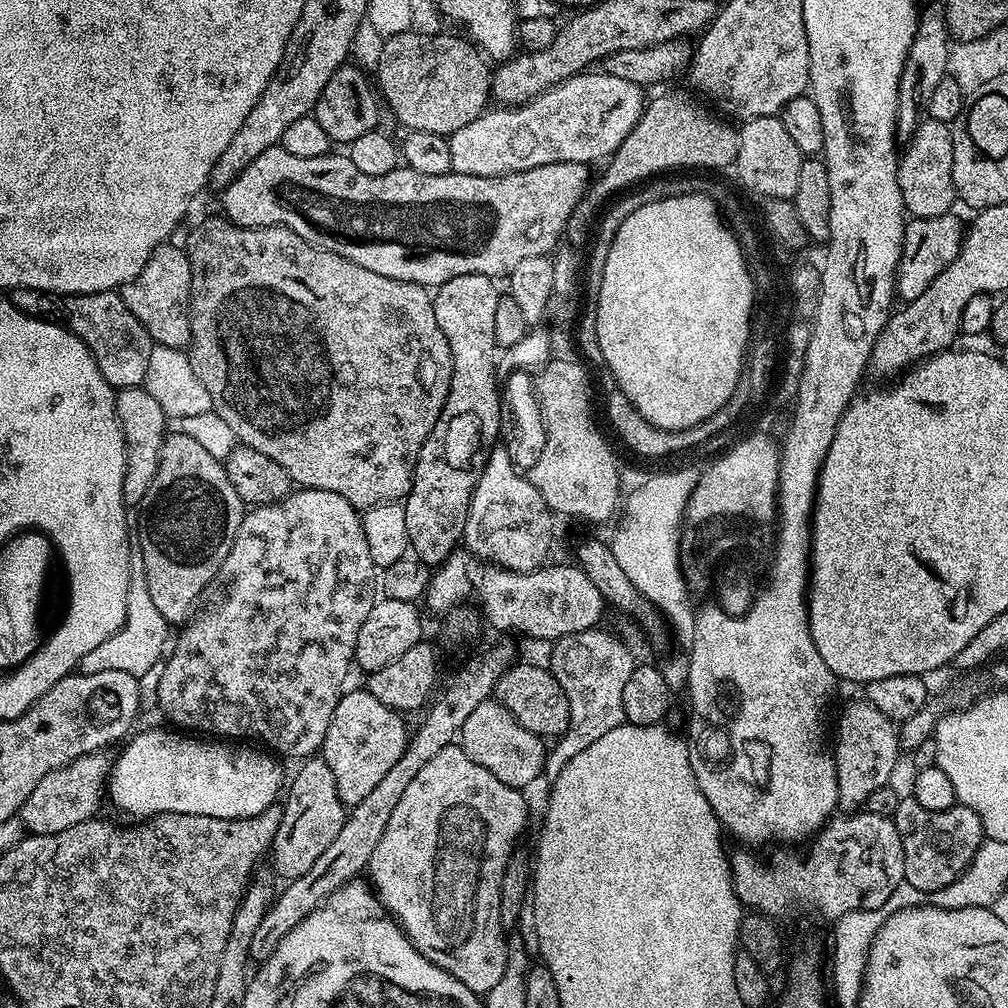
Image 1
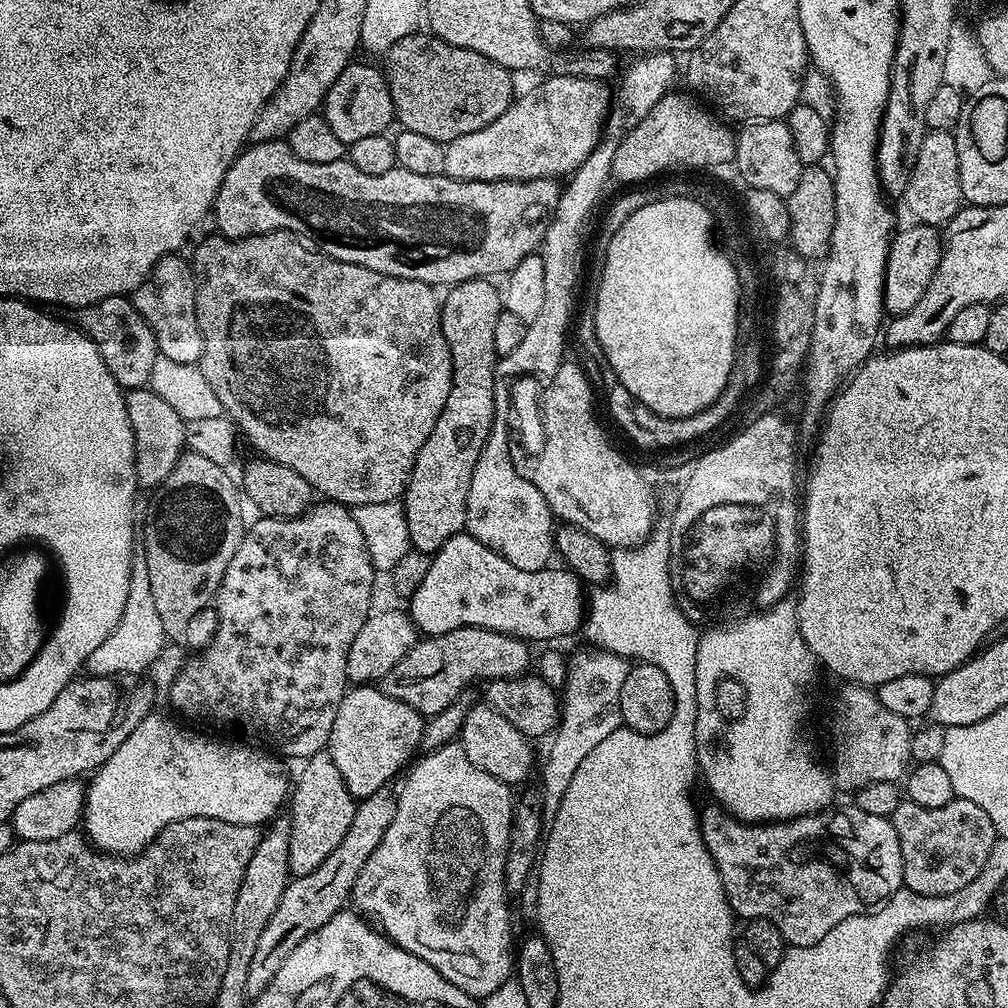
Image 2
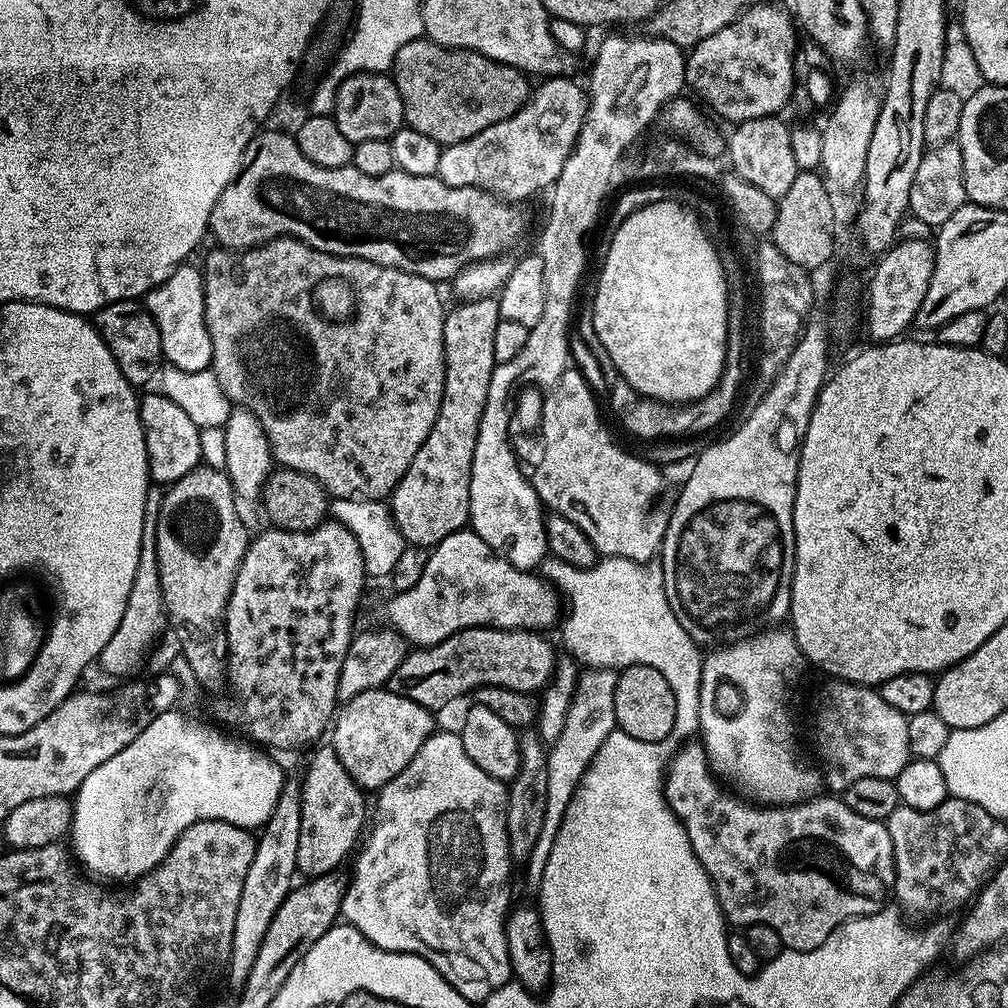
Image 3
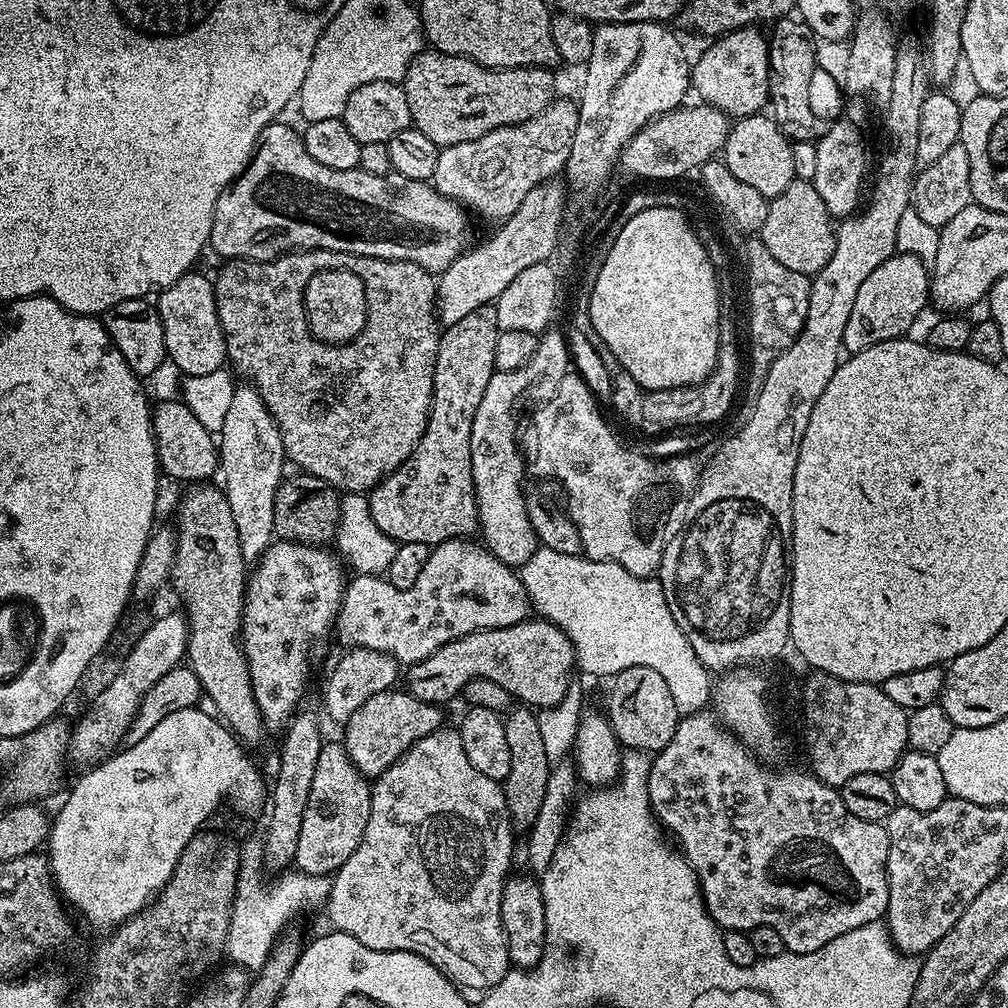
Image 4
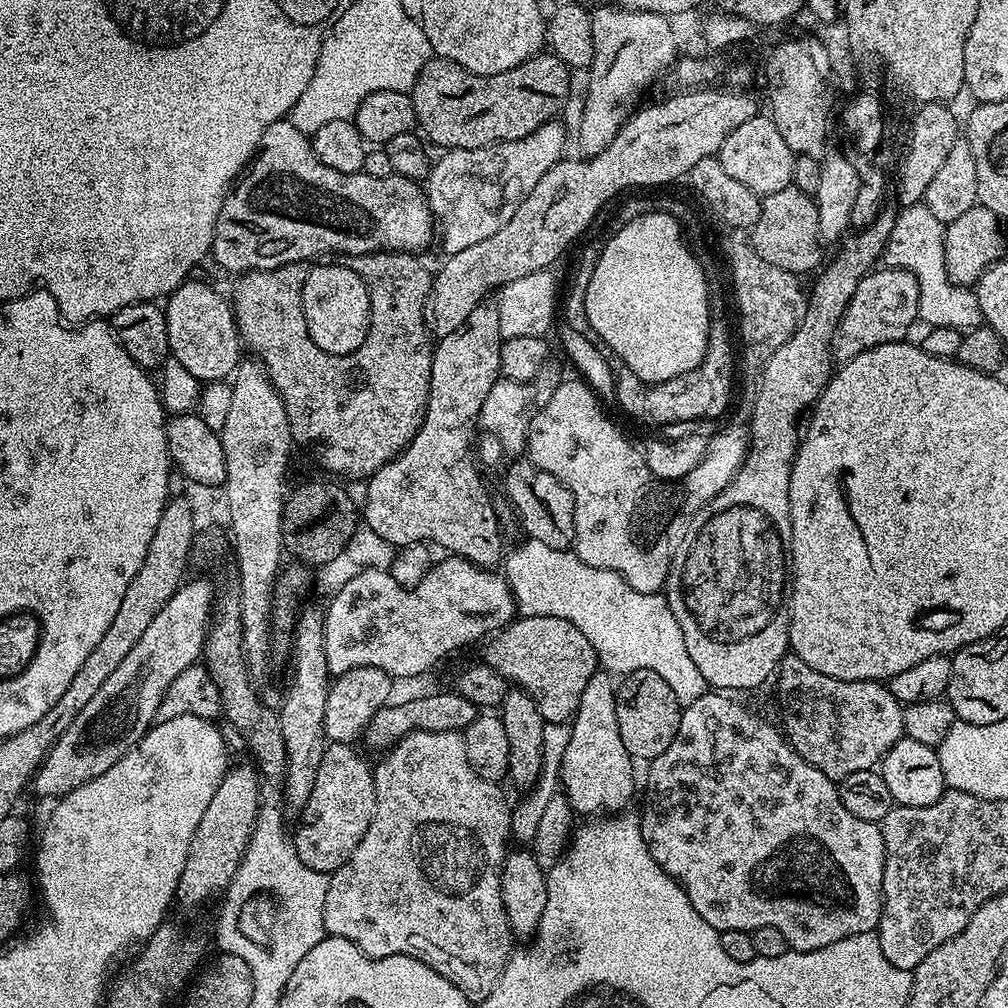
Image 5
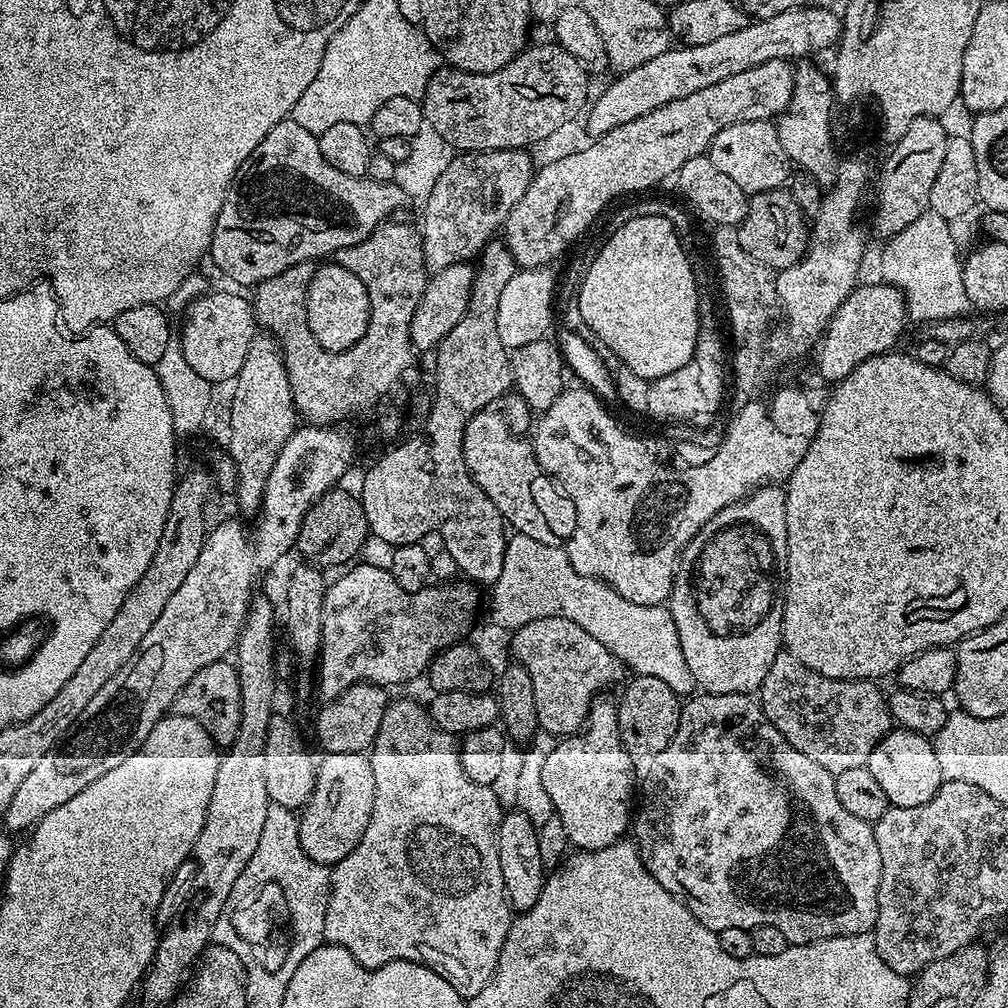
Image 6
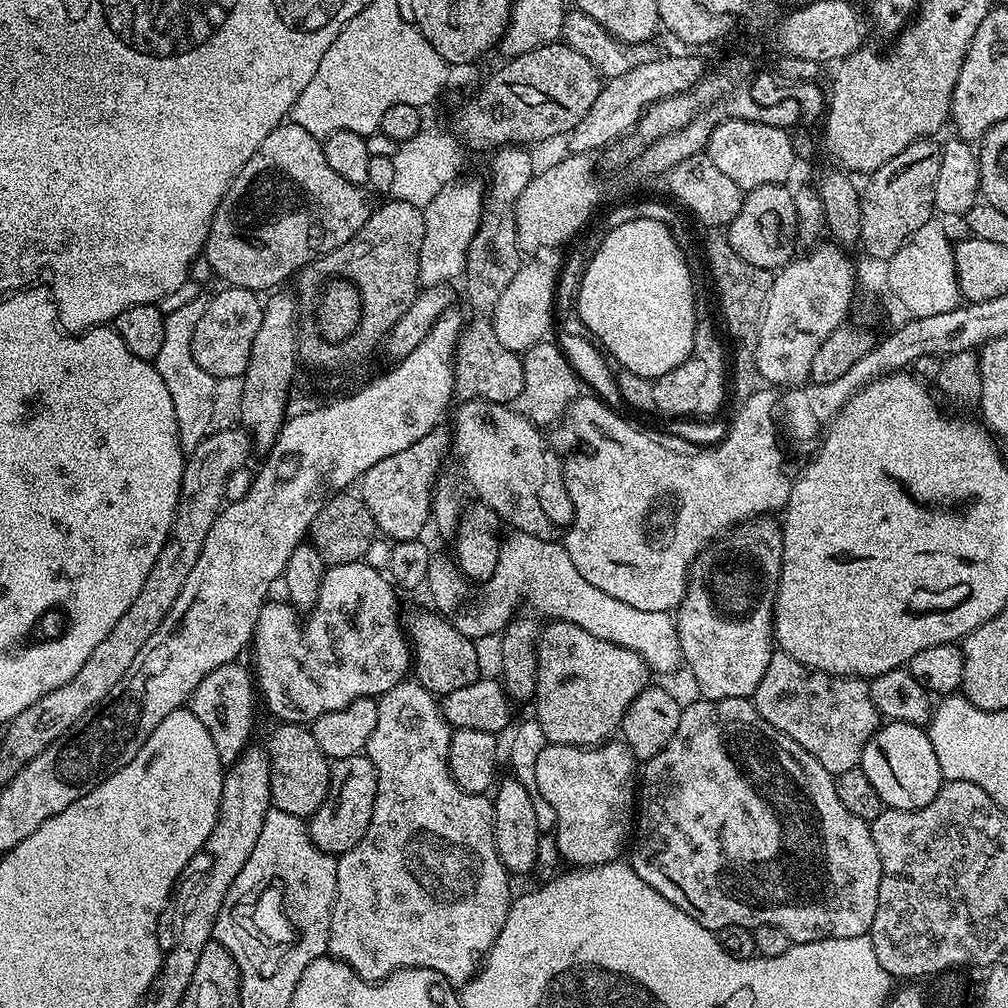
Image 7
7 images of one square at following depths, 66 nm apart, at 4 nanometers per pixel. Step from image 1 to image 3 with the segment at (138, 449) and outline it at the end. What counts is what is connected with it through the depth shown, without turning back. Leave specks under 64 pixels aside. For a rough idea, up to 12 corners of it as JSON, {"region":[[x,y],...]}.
{"region":[[160,390],[140,396],[148,475],[201,467],[198,425]]}

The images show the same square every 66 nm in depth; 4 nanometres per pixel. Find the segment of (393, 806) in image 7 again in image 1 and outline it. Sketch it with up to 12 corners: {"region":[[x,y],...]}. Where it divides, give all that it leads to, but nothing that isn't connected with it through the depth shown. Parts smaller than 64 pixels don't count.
{"region":[[441,750],[366,869],[418,954],[477,994],[510,958],[521,789]]}

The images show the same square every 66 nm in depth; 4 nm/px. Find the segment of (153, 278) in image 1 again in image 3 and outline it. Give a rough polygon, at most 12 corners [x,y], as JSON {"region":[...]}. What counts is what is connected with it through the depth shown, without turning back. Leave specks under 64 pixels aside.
{"region":[[185,262],[142,303],[163,359],[211,369],[204,273]]}

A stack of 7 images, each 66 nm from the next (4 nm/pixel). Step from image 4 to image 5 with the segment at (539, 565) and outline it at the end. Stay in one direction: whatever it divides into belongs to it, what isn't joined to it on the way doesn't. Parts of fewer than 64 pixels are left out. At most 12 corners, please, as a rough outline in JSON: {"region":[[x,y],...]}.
{"region":[[525,539],[502,564],[520,616],[566,618],[601,669],[709,691],[667,595]]}

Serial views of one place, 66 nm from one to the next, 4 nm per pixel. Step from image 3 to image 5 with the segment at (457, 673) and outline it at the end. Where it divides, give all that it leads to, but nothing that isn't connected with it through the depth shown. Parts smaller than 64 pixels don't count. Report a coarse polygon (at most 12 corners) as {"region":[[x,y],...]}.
{"region":[[520,616],[483,663],[529,692],[545,721],[573,719],[598,669],[566,618]]}

